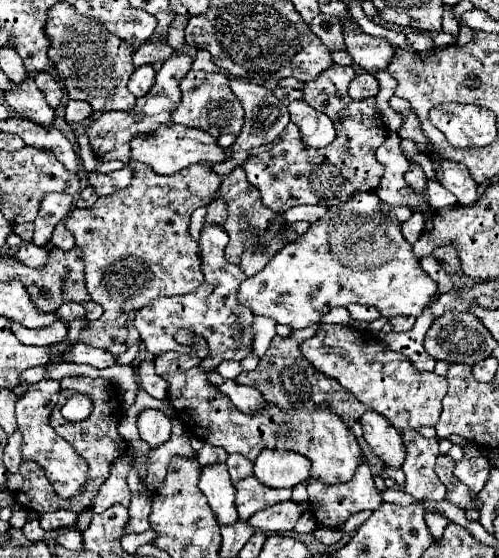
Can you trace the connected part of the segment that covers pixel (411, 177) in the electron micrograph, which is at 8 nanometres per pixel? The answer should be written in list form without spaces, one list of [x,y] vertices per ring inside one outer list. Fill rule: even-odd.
[[[411,161],[411,167],[409,167],[409,171],[405,173],[405,179],[407,179],[407,183],[411,185],[411,189],[417,193],[417,195],[421,195],[423,199],[427,199],[425,195],[423,195],[423,183],[425,183],[425,173],[419,169],[419,165],[415,165],[413,161]]]

